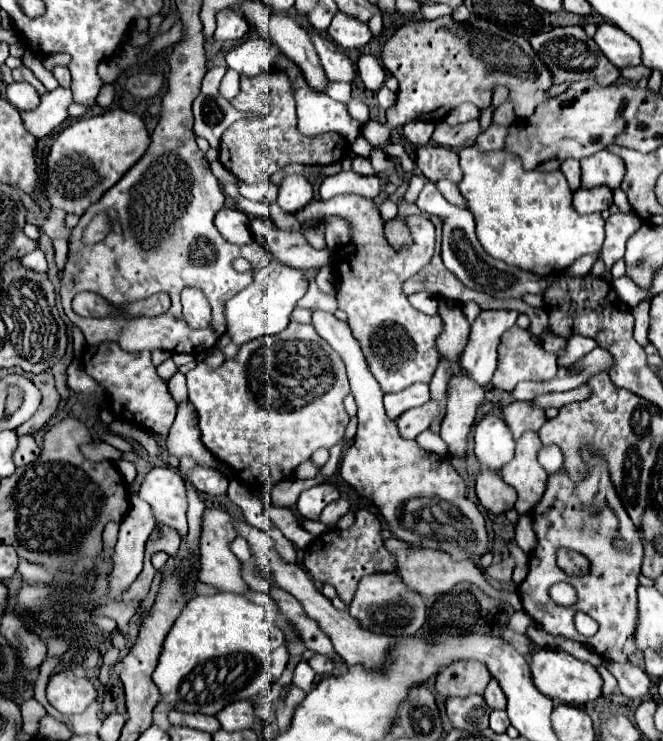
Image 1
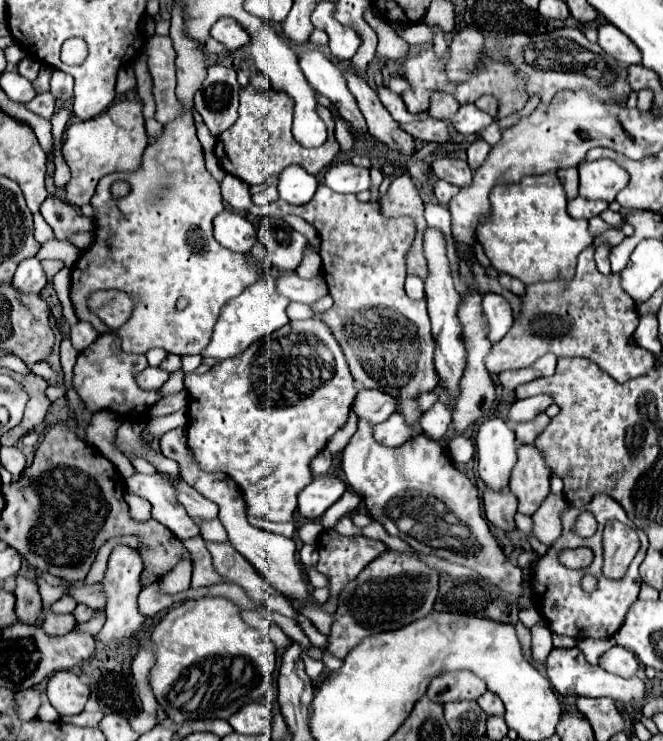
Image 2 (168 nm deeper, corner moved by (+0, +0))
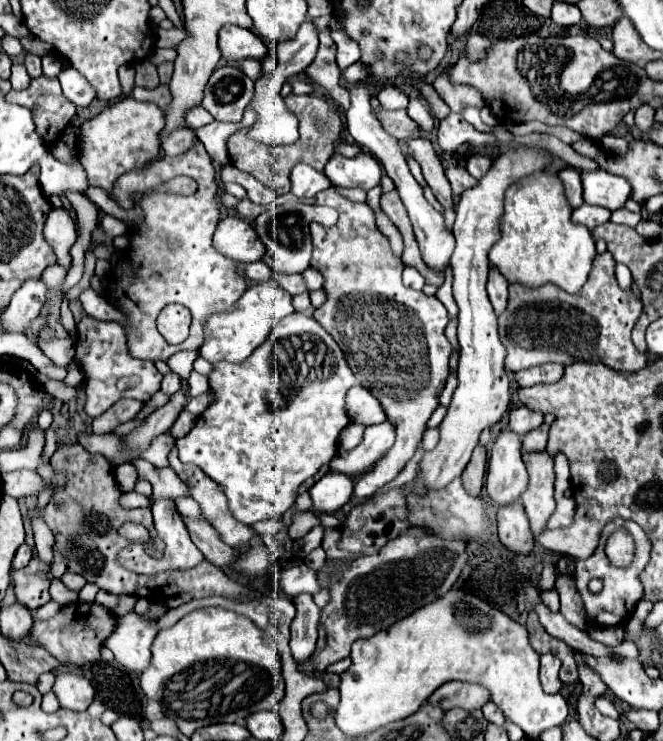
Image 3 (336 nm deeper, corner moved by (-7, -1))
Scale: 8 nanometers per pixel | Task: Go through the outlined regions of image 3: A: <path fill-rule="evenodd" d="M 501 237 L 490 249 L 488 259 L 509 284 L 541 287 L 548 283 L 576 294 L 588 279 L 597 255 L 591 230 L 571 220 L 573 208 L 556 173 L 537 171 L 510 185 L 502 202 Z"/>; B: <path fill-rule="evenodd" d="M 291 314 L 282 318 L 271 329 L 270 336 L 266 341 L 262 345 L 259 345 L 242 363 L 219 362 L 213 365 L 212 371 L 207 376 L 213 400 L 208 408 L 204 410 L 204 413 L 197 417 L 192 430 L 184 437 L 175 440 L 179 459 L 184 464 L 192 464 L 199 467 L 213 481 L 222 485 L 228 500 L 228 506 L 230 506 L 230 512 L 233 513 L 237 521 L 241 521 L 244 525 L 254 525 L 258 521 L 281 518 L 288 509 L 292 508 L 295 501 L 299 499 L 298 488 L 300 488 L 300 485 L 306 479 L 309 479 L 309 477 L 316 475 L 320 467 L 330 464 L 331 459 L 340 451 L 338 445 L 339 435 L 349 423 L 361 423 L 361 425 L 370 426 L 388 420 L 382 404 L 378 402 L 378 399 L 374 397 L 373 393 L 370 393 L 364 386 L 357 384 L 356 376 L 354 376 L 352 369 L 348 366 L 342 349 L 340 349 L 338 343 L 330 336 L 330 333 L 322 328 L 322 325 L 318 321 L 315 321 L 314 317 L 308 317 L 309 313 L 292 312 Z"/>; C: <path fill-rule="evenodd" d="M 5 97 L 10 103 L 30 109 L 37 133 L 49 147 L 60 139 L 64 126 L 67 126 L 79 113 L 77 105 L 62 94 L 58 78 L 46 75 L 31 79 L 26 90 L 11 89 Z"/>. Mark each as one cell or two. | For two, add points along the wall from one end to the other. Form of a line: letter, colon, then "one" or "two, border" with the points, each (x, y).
A: one
B: two, border (357, 384), (345, 395), (346, 416), (351, 422)
C: one

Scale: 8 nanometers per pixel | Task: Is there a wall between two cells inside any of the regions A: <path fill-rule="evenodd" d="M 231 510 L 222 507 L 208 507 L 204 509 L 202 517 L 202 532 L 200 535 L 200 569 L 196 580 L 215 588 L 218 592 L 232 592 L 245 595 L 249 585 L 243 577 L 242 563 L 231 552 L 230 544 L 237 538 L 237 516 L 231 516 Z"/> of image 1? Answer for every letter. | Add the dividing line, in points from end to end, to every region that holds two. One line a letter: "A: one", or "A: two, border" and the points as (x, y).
A: one

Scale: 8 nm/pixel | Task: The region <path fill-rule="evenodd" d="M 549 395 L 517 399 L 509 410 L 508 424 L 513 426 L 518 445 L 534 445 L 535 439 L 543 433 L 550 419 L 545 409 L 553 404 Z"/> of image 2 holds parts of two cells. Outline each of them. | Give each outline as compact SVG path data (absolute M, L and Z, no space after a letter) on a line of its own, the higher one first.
M541 394L532 398L517 399L509 410L508 424L514 426L523 422L530 422L538 414L544 413L553 404L549 395Z
M545 413L538 414L534 420L523 422L513 426L518 445L534 445L535 439L543 433L550 419Z

